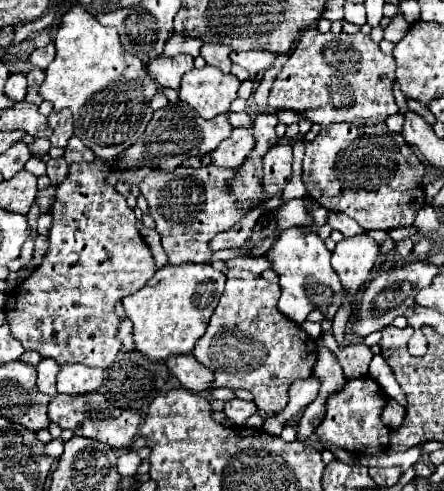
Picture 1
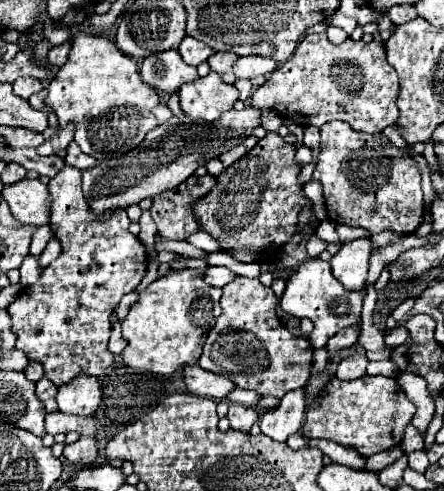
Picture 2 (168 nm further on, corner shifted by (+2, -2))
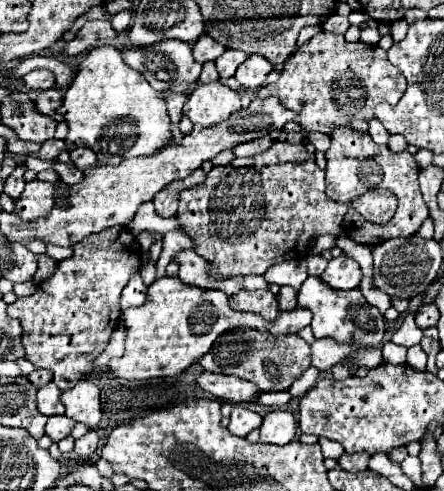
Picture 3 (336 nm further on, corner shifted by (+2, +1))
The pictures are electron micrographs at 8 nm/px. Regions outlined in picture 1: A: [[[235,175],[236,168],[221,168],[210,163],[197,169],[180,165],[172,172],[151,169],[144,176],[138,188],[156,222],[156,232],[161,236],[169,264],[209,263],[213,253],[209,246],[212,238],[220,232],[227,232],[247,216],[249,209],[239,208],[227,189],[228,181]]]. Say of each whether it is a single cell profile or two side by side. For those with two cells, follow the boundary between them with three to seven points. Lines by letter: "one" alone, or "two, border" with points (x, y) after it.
A: one

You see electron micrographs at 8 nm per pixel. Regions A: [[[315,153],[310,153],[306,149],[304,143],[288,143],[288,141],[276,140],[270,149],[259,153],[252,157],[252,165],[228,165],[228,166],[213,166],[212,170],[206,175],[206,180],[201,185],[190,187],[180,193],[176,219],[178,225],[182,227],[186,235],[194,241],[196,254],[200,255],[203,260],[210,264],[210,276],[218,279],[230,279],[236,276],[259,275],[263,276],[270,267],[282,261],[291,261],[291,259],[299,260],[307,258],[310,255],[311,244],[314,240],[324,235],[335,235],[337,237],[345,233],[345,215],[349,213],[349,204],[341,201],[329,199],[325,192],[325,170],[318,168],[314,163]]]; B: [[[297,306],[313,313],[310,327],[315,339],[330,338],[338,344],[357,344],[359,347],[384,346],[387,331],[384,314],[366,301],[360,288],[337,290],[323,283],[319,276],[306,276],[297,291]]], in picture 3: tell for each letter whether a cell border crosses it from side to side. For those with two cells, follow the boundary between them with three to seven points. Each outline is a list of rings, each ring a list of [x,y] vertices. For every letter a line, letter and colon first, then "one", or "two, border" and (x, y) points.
A: one
B: one

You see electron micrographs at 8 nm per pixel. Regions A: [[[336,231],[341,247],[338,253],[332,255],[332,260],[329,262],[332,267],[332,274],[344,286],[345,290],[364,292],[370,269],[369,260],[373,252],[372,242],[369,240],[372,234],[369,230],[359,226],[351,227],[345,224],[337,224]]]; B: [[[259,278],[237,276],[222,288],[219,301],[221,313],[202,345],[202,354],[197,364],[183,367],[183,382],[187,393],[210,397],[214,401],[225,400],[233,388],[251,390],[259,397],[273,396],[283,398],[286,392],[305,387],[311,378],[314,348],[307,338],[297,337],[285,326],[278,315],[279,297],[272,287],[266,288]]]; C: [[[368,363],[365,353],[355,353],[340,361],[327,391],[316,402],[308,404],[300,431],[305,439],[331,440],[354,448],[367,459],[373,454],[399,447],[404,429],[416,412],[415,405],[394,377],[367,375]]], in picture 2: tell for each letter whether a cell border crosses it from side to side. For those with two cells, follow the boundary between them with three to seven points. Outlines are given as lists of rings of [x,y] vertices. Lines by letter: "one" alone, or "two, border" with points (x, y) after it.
A: two, border (368, 238), (359, 237), (341, 243)
B: two, border (197, 365), (227, 377), (235, 386)
C: two, border (366, 375), (363, 374), (352, 379), (335, 377)

